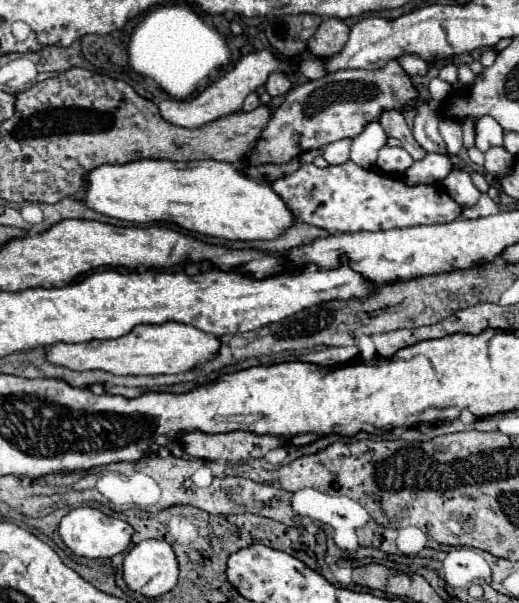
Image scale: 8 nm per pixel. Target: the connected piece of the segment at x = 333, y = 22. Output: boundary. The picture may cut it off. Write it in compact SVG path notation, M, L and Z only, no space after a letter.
M325 18L317 32L311 36L311 40L307 42L309 50L317 56L333 56L337 54L345 42L349 38L349 26L341 20L341 18Z

